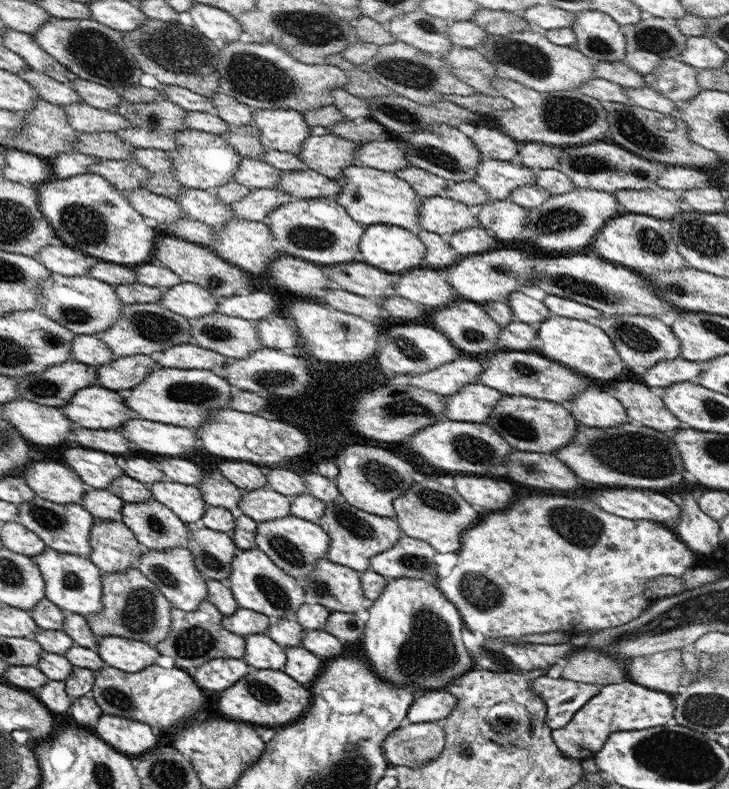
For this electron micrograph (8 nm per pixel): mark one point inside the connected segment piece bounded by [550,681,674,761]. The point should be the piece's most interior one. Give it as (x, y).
(627, 706)

